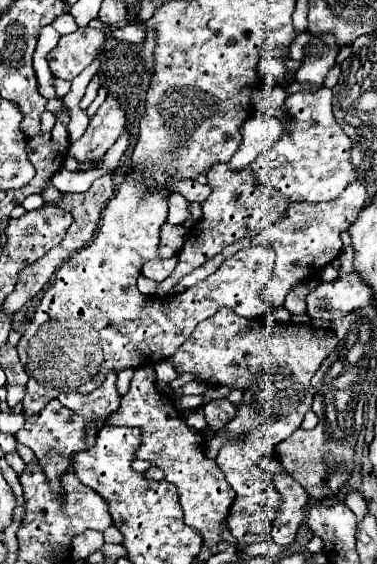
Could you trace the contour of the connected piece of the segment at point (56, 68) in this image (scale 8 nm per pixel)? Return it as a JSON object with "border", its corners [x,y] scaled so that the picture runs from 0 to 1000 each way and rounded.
{"border":[[[204,50],[188,60],[162,64],[151,85],[135,92],[130,121],[141,135],[194,142],[220,121],[231,121],[273,89],[284,64],[273,53]]]}

